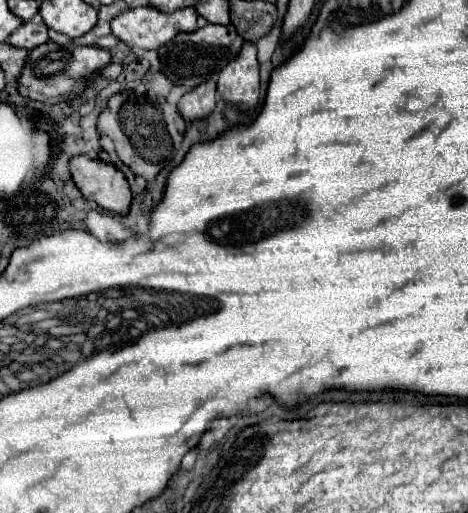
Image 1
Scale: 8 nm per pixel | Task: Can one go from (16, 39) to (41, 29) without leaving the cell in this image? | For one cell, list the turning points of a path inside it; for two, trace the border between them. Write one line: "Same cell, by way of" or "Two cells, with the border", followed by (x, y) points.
Same cell, by way of (28, 29)

